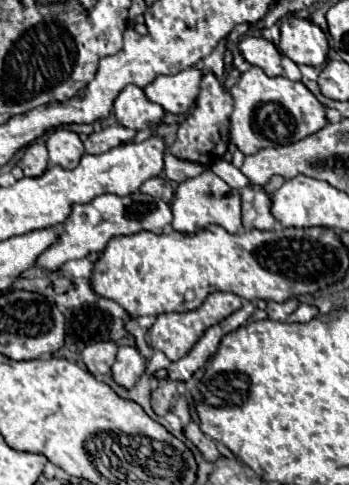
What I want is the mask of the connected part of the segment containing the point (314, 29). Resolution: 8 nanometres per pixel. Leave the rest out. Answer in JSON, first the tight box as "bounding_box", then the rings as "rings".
{"bounding_box":[280,16,329,66],"rings":[[[288,16],[280,24],[280,50],[296,64],[322,66],[329,51],[324,32],[310,20]]]}

